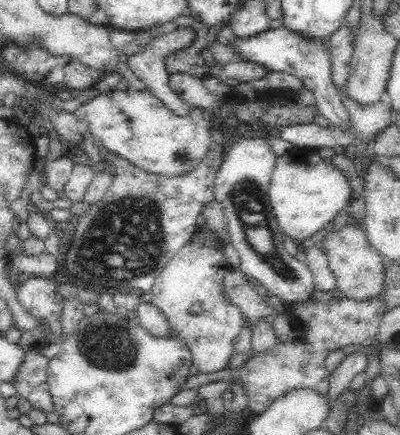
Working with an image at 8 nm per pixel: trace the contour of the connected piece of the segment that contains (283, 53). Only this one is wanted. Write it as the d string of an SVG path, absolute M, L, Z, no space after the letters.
M284 26L277 29L268 28L252 37L236 37L234 40L232 50L235 58L238 56L238 59L240 58L242 61L263 65L269 70L281 71L298 78L304 88L310 89L314 93L314 104L319 109L319 113L340 130L349 130L351 126L349 113L340 100L337 87L331 78L329 43L321 45L319 41L309 41L286 30Z

